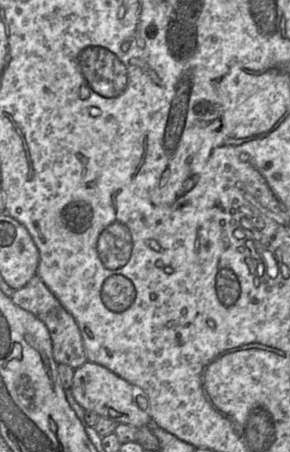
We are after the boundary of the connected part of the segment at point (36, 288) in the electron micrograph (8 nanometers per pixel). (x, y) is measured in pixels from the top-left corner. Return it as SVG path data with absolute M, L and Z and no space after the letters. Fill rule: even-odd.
M35 275L24 287L15 290L11 300L17 306L31 312L46 325L52 340L53 358L58 364L63 363L77 369L88 361L81 332L74 317L61 305L38 275Z

